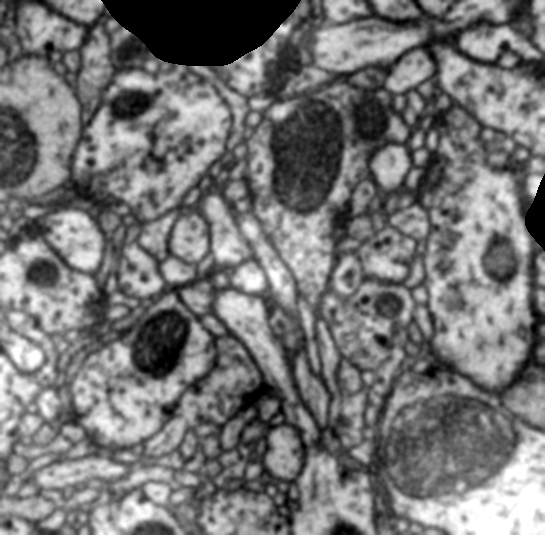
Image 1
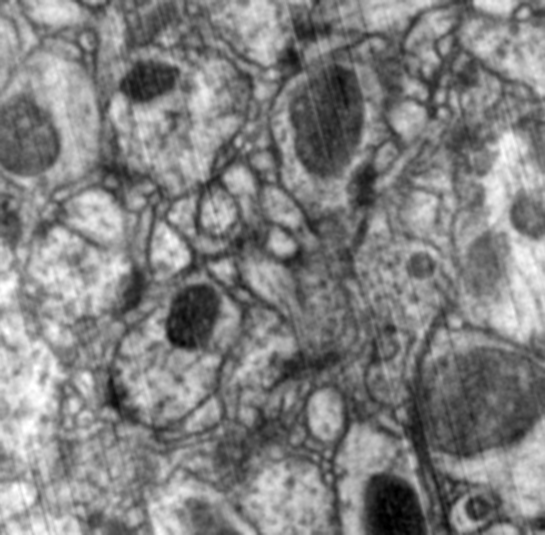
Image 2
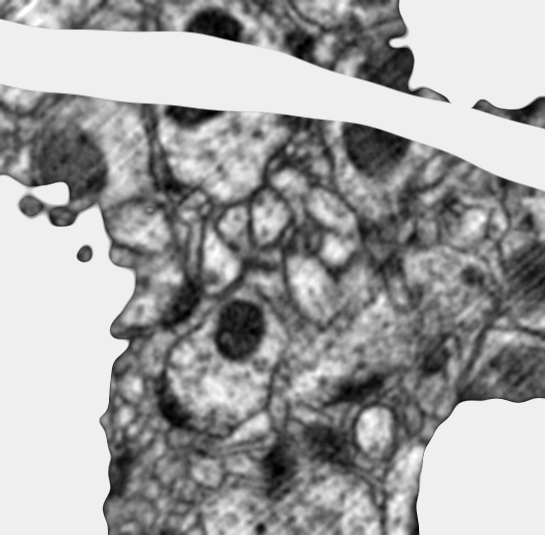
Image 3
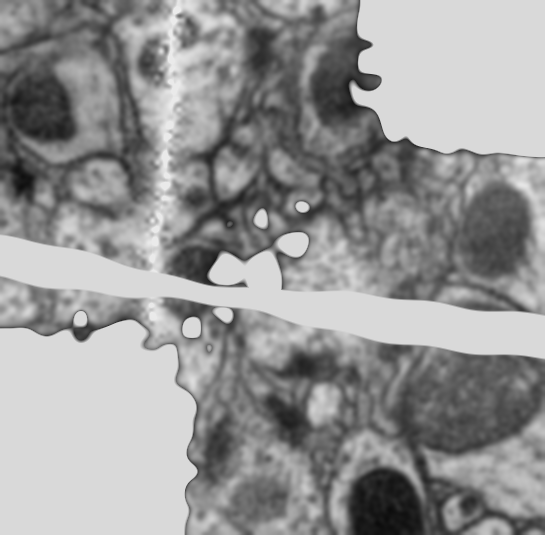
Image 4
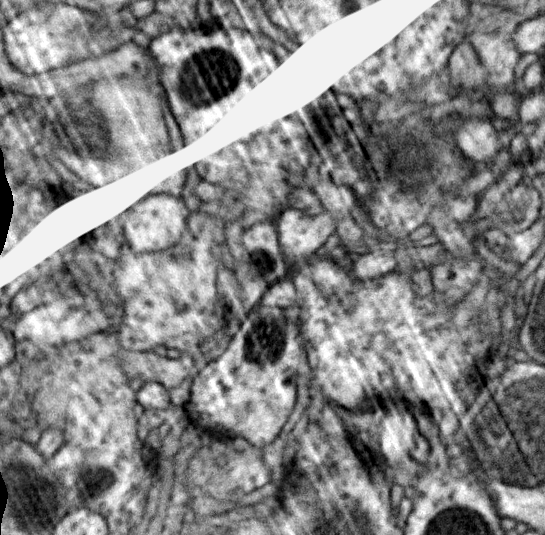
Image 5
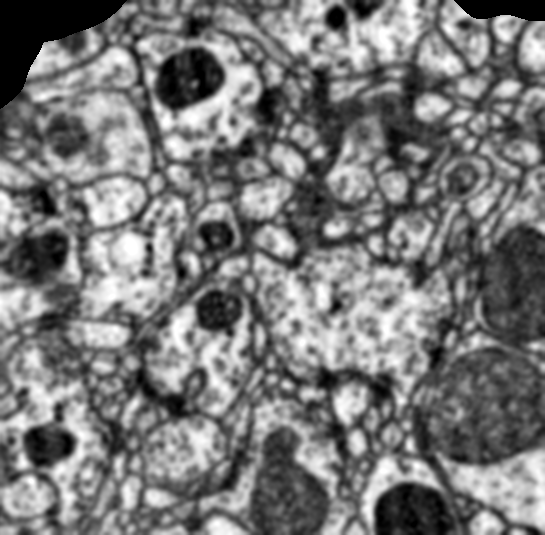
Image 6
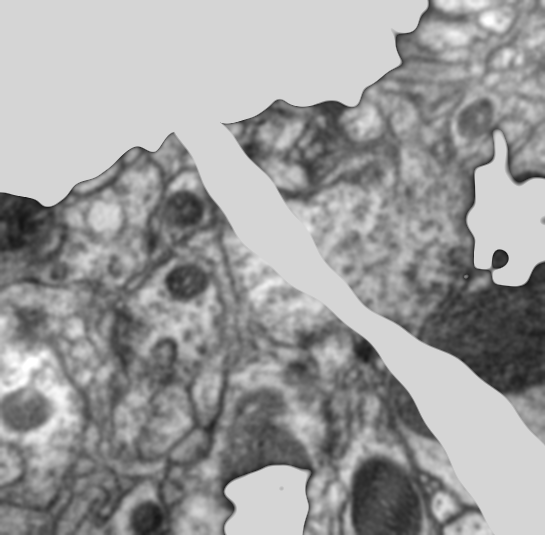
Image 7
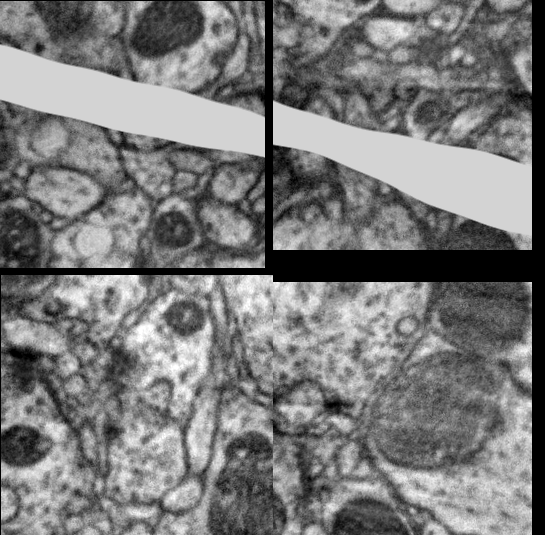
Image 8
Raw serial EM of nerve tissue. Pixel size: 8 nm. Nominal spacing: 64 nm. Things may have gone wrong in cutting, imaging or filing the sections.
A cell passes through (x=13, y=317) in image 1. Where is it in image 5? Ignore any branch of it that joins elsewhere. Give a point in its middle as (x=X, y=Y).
(x=103, y=463)

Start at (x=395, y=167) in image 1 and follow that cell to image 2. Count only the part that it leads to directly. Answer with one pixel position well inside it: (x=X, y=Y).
(x=409, y=118)

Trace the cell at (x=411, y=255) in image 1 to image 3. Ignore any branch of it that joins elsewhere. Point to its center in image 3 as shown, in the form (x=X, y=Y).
(x=474, y=221)

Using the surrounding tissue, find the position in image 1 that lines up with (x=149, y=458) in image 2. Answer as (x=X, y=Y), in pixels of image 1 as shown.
(x=105, y=479)

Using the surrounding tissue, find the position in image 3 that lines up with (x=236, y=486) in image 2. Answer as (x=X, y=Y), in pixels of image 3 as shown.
(x=287, y=496)

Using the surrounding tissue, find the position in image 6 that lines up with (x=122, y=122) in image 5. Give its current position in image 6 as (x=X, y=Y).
(x=103, y=122)

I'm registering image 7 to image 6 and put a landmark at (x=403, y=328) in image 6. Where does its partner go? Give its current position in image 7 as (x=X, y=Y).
(x=410, y=272)

